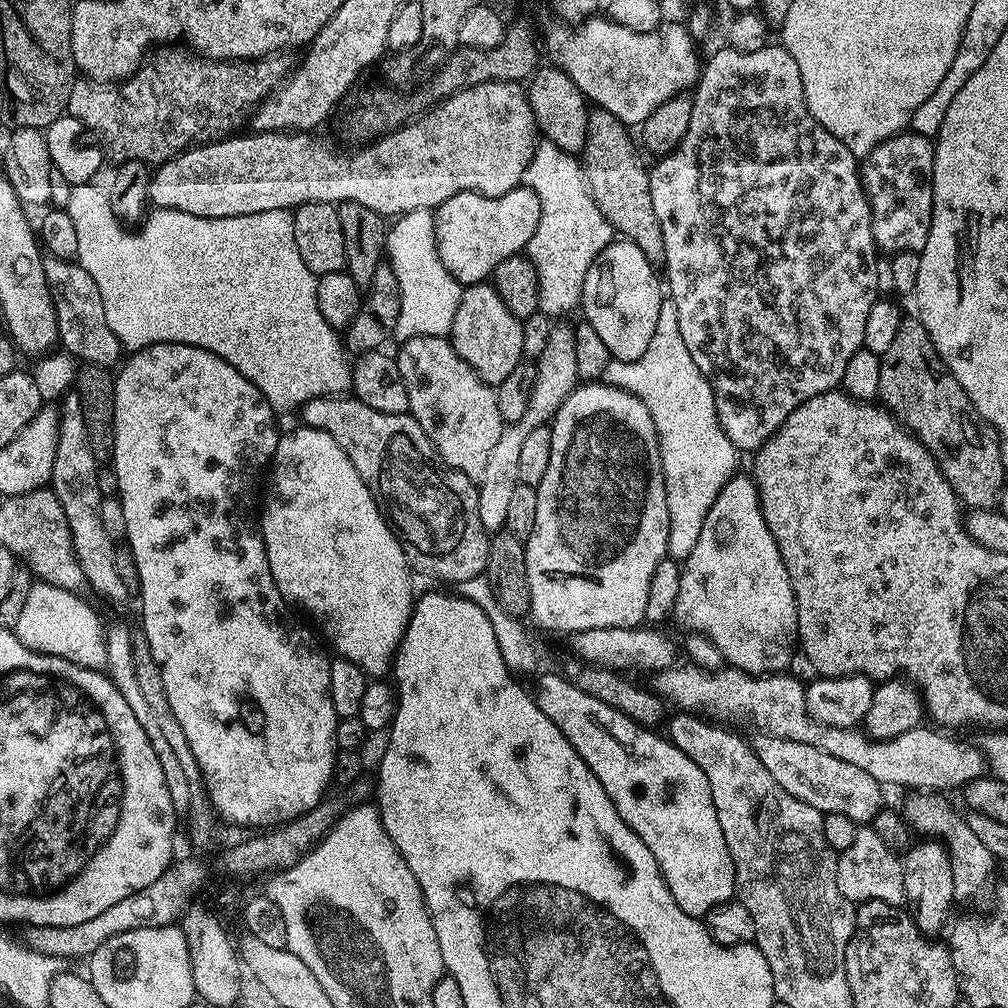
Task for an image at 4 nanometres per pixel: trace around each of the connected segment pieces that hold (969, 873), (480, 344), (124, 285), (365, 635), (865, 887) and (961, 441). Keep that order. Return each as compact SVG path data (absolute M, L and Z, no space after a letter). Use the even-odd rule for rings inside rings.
M916 790L911 793L912 797L902 807L902 815L908 827L913 833L924 838L938 838L948 851L950 866L954 874L954 894L957 898L972 896L992 874L994 858L986 846L982 846L974 830L970 830L967 819L952 809L952 804L943 795L932 790Z
M481 282L467 285L461 291L458 314L454 314L450 339L454 350L482 378L482 382L493 386L506 382L506 377L525 359L523 354L522 321L506 310L502 298L498 298L491 283Z
M96 182L72 185L67 211L70 221L74 224L75 235L78 237L75 259L98 285L98 294L102 294L102 307L106 310L106 322L110 322L110 330L114 330L114 334L125 349L135 350L150 344L193 344L210 350L218 354L218 358L230 362L230 366L237 368L250 382L254 382L254 386L262 390L262 394L270 402L273 410L280 414L290 411L291 408L303 409L308 400L314 400L319 396L338 396L351 389L352 364L349 353L342 343L341 333L332 328L330 322L322 318L322 310L318 310L318 290L316 289L318 278L306 266L306 262L302 262L302 254L298 254L298 245L294 243L291 211L270 210L230 218L202 218L173 208L158 208L136 228L137 232L124 232L125 225L110 208L107 191L103 187L100 189Z
M299 427L294 429L293 432L287 433L285 431L276 444L276 453L272 455L270 461L272 485L268 488L268 501L265 504L263 501L262 511L258 516L260 533L264 536L264 545L266 546L266 558L270 562L270 574L274 578L278 590L285 598L291 603L293 600L294 603L301 604L316 619L317 625L315 624L315 627L317 629L320 627L324 631L325 638L332 643L333 649L331 648L331 651L333 653L336 651L337 657L354 662L354 666L358 666L369 678L380 678L385 675L384 671L387 668L389 671L393 667L396 648L404 639L404 631L412 617L414 607L414 595L412 596L413 573L410 571L408 559L398 542L396 533L388 525L388 521L384 519L384 513L377 506L376 499L370 494L366 482L362 482L358 470L354 470L354 462L350 462L350 458L342 450L342 446L338 446L338 442L334 442L334 438L330 438L330 434L326 434L320 428Z
M872 826L857 827L854 842L837 855L836 881L838 890L842 890L844 897L857 906L871 900L886 902L895 908L905 903L904 865L901 857L886 847Z
M919 318L911 319L901 319L890 350L886 350L880 357L879 403L920 440L922 446L926 446L928 453L936 460L940 472L956 491L957 497L969 509L996 508L999 492L1006 482L1004 480L1006 466L1002 462L1000 436L980 417L978 410L970 402L966 390L962 390L958 378L954 378L954 374L941 362L940 356L934 350L934 342L930 342L926 326L922 326Z

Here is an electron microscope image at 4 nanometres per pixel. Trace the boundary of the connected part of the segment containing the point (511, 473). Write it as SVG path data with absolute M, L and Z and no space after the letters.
M560 322L551 329L546 346L541 350L539 359L535 361L536 381L534 390L530 394L530 402L526 406L526 414L518 418L518 422L507 425L498 438L498 446L490 454L486 462L486 470L480 475L478 487L478 518L482 518L482 526L485 532L495 534L504 528L506 522L506 510L511 501L514 486L521 482L518 478L518 457L520 456L523 440L530 435L530 430L538 426L548 424L555 417L557 410L567 396L578 387L576 371L578 365L574 363L574 334L573 325Z

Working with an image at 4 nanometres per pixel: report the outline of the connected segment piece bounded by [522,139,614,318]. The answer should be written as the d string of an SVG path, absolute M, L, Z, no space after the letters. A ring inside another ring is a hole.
M543 139L537 143L535 154L524 171L522 182L534 193L540 203L538 228L534 230L534 238L530 238L526 249L527 258L538 276L538 306L549 318L562 318L565 317L562 315L572 307L575 309L579 305L586 270L590 270L594 258L598 258L600 251L612 243L614 233L610 222L606 222L602 210L598 210L594 198L588 193L581 163L573 153L568 153L549 140Z

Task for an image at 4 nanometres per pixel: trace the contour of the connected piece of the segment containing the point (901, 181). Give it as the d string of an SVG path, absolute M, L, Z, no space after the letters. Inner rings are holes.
M901 131L877 144L859 169L864 193L872 207L872 233L881 253L919 252L926 246L932 221L932 175L936 149L929 137Z

